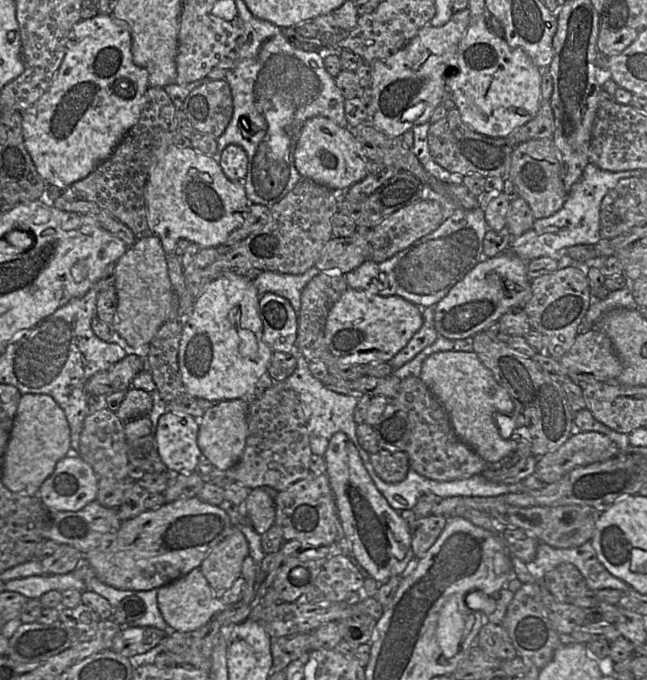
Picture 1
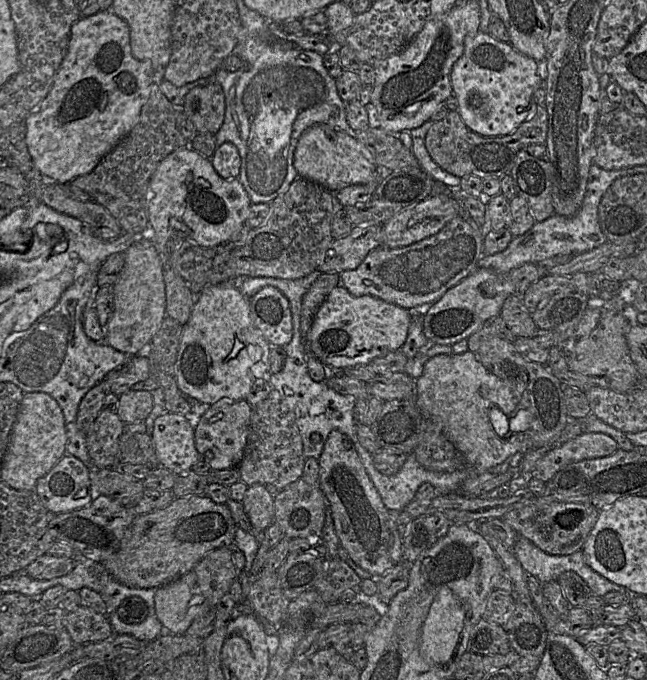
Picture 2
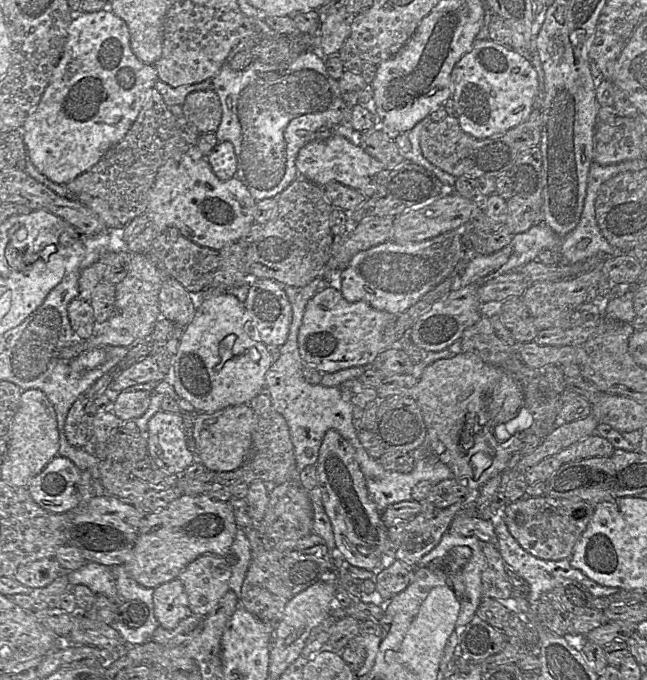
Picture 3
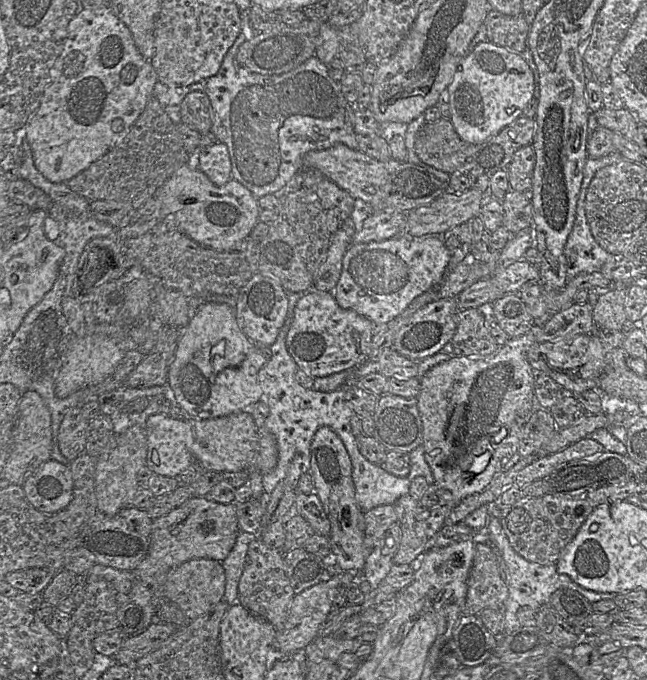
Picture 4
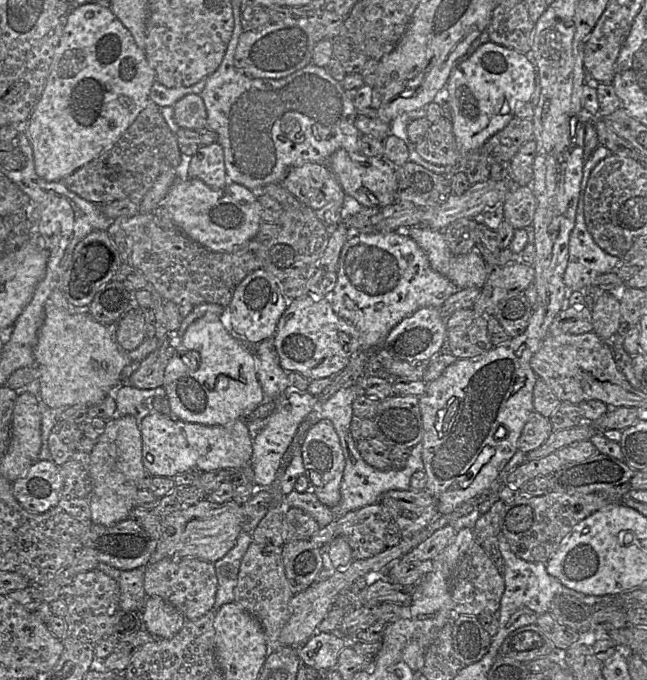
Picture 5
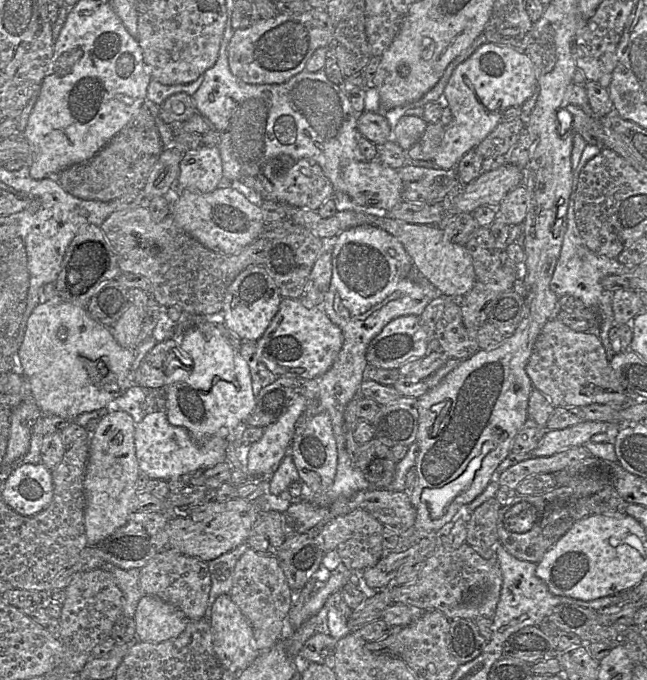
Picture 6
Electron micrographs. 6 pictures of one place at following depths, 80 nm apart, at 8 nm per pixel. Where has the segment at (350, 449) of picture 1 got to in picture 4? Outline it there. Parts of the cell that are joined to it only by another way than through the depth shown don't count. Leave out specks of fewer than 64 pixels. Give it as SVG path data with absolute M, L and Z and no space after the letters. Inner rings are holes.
M323 426L315 433L310 446L314 492L318 495L331 523L330 551L337 557L338 567L346 573L360 573L368 556L365 547L365 517L355 498L352 462L341 438L333 429Z

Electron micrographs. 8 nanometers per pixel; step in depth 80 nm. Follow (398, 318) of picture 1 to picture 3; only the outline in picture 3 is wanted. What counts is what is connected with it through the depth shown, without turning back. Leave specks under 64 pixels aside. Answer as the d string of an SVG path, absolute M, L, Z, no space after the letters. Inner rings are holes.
M326 287L307 302L299 327L297 343L304 365L312 365L322 373L371 366L377 355L386 350L384 331L396 318L365 301L348 302L339 289Z

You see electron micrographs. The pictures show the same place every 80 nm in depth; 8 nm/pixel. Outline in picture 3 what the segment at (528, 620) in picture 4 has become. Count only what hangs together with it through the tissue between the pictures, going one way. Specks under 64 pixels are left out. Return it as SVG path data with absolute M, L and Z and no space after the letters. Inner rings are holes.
M497 491L491 497L491 509L492 509L493 517L491 518L490 521L493 523L494 530L495 530L496 547L498 548L503 561L505 562L505 570L507 565L517 575L519 575L528 583L529 593L527 595L527 601L531 605L535 605L535 603L539 600L539 598L543 593L553 591L558 584L562 583L566 579L572 579L579 582L591 593L593 597L606 597L621 591L620 588L603 586L591 580L583 572L581 572L576 568L573 568L570 565L569 558L556 560L556 561L544 560L544 559L537 558L532 554L530 554L529 552L527 552L526 550L524 550L520 546L520 544L516 541L516 539L510 534L505 524L504 511L502 510L507 503L509 503L509 501L505 496L505 492Z

